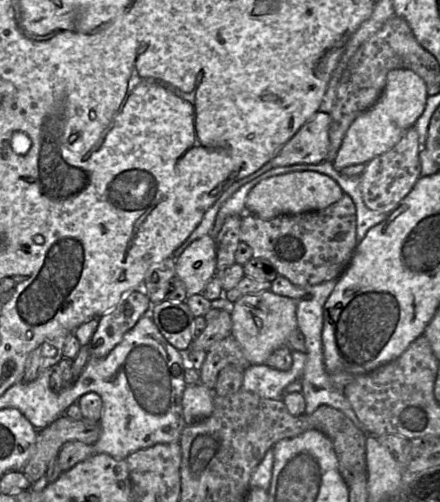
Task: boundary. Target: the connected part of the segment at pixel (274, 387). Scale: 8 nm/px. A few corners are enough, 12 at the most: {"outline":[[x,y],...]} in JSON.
{"outline":[[292,350],[292,366],[280,371],[250,365],[241,388],[280,400],[291,382],[302,378],[306,353]]}

